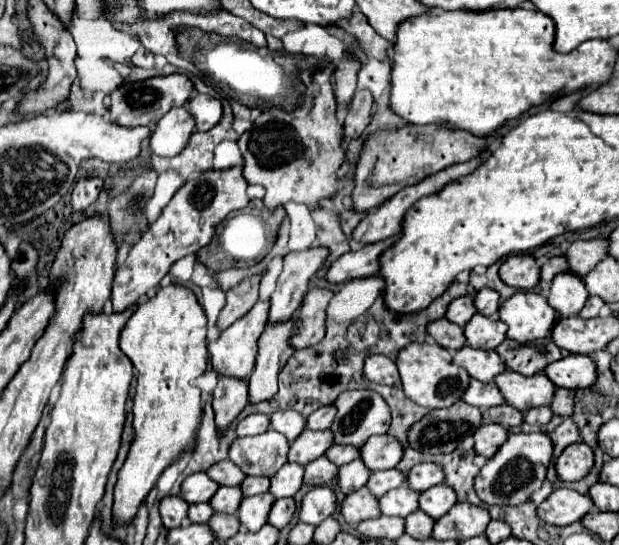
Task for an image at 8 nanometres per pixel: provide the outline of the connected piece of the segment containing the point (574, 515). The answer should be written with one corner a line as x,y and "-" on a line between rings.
558,487
548,499
544,499
538,505
538,515
550,525
564,527
574,521
580,521
592,507
594,501
590,499
590,495
582,495
574,489

